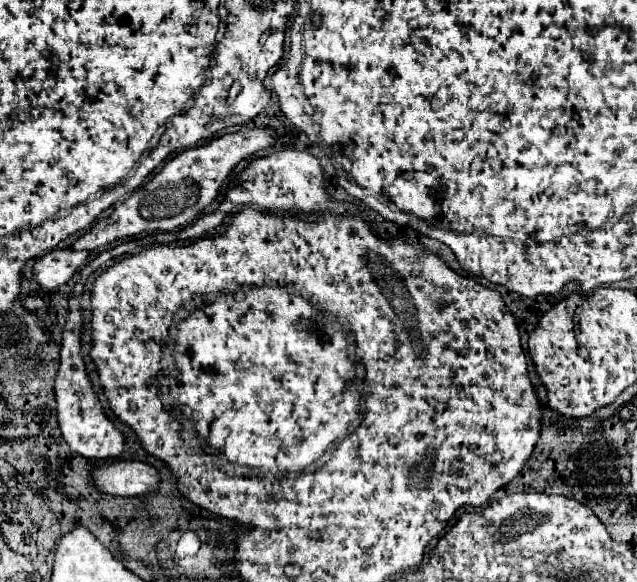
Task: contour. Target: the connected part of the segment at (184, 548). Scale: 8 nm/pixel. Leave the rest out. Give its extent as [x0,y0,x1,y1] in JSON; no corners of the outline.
[178,530,200,556]

